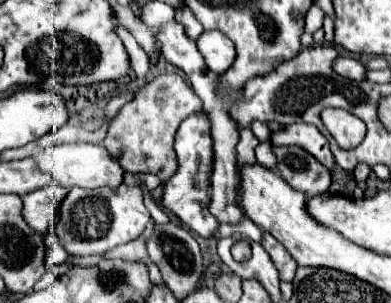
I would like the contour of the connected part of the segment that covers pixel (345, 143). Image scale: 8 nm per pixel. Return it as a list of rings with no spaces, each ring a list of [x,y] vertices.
[[[324,109],[322,111],[322,121],[328,129],[328,133],[336,139],[336,143],[342,149],[350,149],[356,147],[362,139],[364,139],[364,121],[356,119],[356,115],[352,115],[346,109]]]

